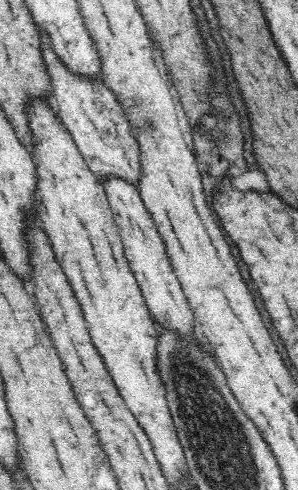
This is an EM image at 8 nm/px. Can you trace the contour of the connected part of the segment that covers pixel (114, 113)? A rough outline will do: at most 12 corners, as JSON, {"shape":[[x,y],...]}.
{"shape":[[38,29],[56,113],[99,182],[138,187],[141,149],[115,94]]}

